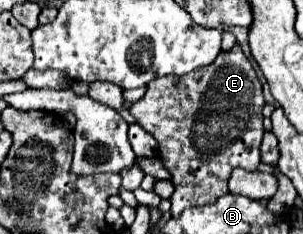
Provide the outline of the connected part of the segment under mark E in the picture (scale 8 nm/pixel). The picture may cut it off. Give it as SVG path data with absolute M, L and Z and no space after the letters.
M238 44L230 52L220 52L212 66L204 66L184 76L156 78L148 84L146 94L132 104L130 112L138 120L138 124L156 138L160 150L158 156L172 174L174 194L170 198L170 212L174 218L178 218L186 208L212 204L220 196L228 194L228 176L234 168L257 170L260 164L258 148L264 134L262 108L262 84L258 82L256 72L252 70L248 58L242 54Z

